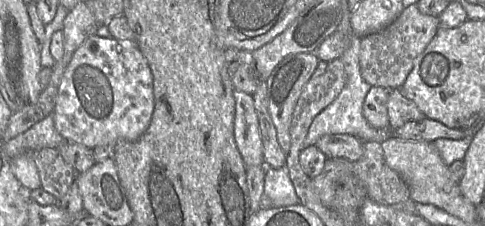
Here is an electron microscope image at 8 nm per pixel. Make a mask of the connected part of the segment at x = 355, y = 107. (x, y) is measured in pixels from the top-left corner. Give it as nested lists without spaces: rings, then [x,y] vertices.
[[[352,35],[349,47],[339,58],[346,72],[346,85],[332,103],[314,118],[304,140],[303,149],[309,146],[315,146],[319,138],[331,134],[352,135],[358,138],[362,143],[378,142],[380,144],[393,137],[394,130],[390,127],[387,129],[376,129],[368,123],[363,115],[363,104],[372,86],[363,79],[361,74],[359,61],[360,39],[361,38]]]

